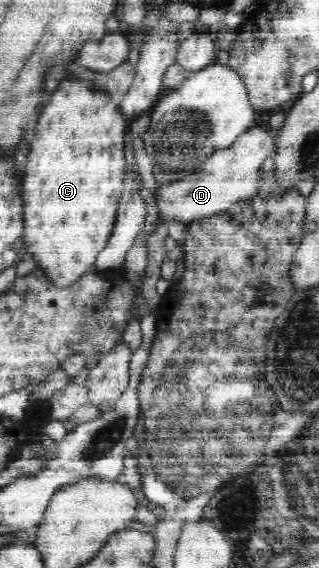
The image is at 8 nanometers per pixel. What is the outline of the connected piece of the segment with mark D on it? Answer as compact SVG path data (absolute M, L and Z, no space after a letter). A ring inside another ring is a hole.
M257 125L251 126L236 138L232 146L208 156L196 174L155 188L156 208L161 221L189 223L200 218L208 218L254 196L260 190L262 176L266 175L271 156L278 147L279 142L275 140L274 131ZM263 167L265 171L262 171Z

